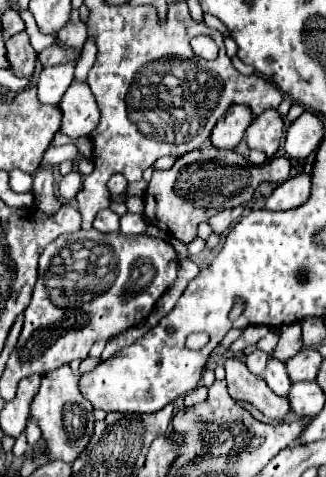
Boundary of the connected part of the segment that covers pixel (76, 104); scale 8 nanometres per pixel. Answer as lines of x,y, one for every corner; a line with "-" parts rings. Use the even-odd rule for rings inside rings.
73,81
61,101
63,123
61,131
73,139
89,137
99,123
99,109
87,83

